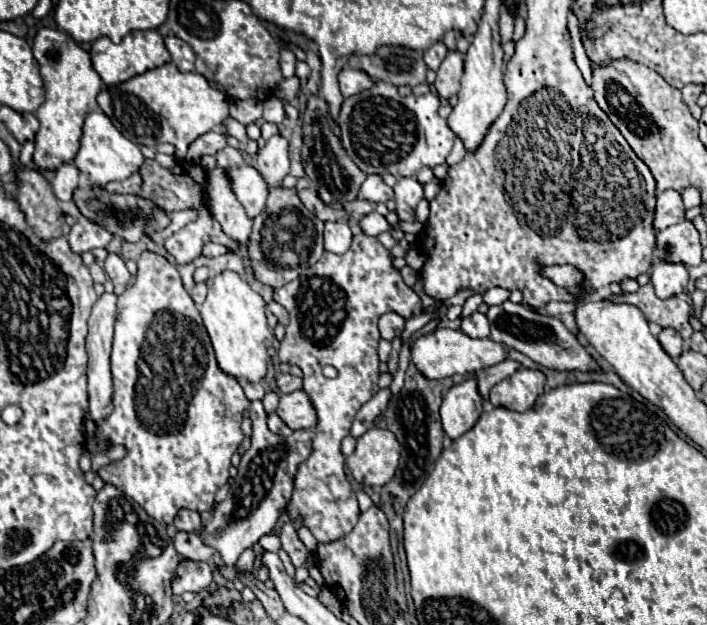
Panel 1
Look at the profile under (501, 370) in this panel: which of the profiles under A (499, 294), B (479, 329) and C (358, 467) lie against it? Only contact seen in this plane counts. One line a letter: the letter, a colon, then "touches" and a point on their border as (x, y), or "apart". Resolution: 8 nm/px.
A: apart
B: apart
C: apart

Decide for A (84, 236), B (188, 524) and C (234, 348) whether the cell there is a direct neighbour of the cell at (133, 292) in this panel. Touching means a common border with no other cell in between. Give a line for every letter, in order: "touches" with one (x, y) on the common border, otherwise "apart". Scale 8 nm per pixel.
A: apart
B: touches (182, 509)
C: touches (212, 349)

